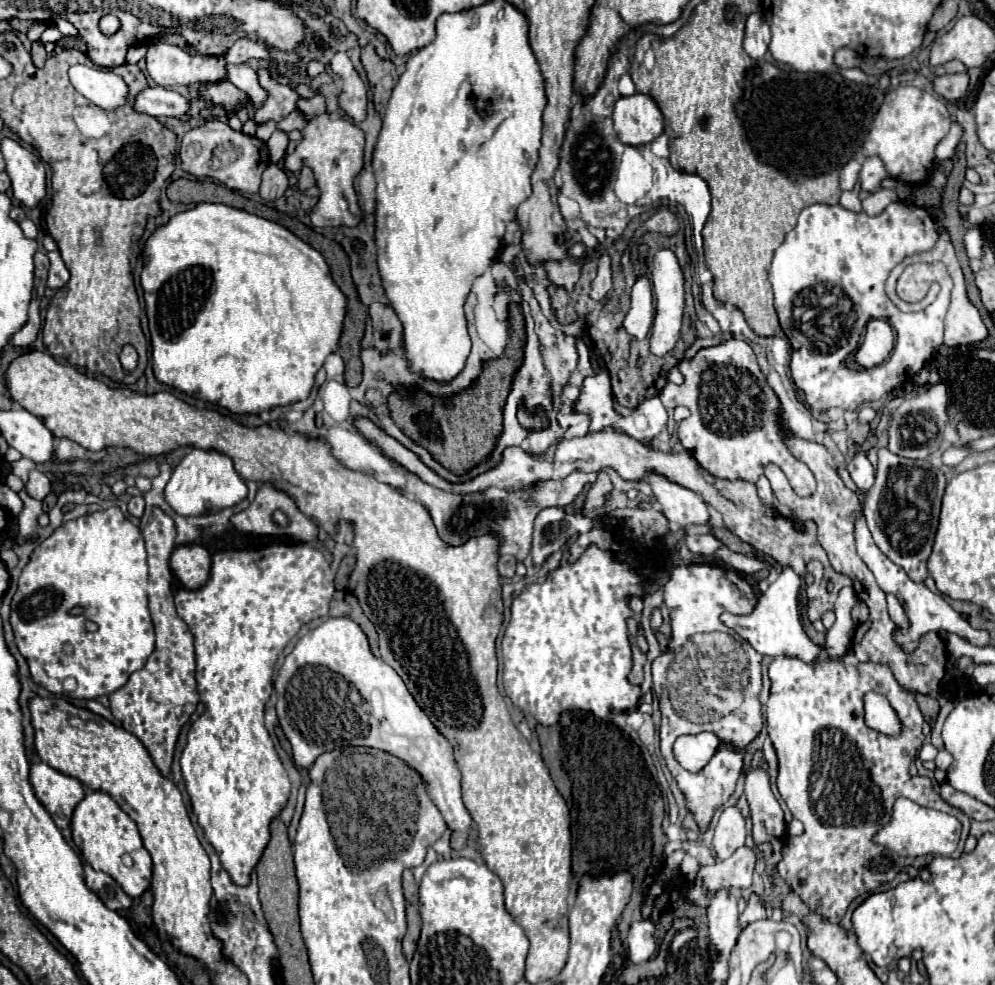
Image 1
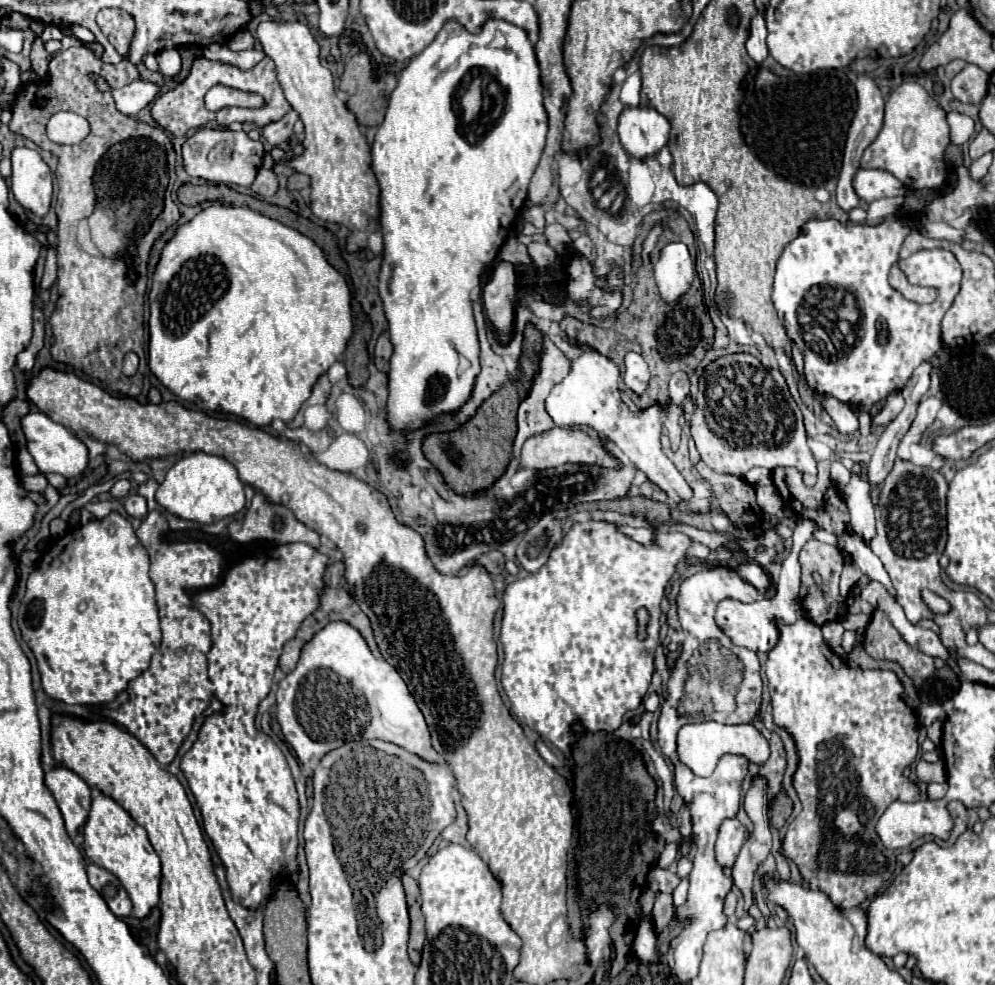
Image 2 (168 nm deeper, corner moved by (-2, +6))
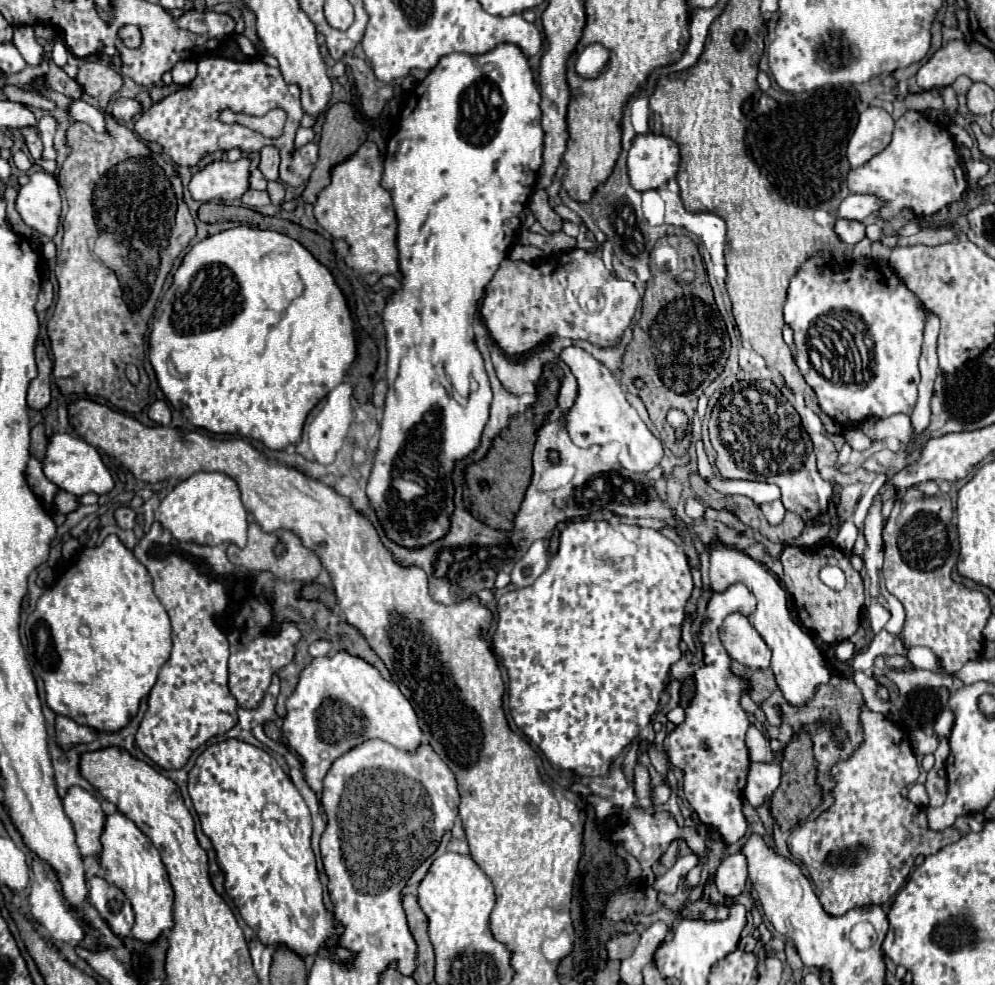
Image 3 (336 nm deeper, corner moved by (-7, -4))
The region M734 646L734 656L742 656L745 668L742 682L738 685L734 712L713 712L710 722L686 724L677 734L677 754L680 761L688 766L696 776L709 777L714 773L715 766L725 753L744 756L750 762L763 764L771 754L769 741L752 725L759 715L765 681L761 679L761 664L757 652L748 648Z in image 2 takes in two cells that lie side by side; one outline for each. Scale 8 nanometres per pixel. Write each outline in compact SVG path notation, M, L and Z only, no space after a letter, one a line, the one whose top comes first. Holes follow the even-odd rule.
M734 646L734 656L742 656L742 664L745 668L742 674L742 682L738 685L734 712L713 712L711 721L721 724L737 725L752 723L759 715L760 701L762 699L765 681L761 679L761 664L758 661L757 652L748 648Z
M717 721L686 724L677 734L677 754L680 761L688 766L696 776L709 777L725 753L744 756L750 762L763 764L771 754L769 741L752 725L727 725Z

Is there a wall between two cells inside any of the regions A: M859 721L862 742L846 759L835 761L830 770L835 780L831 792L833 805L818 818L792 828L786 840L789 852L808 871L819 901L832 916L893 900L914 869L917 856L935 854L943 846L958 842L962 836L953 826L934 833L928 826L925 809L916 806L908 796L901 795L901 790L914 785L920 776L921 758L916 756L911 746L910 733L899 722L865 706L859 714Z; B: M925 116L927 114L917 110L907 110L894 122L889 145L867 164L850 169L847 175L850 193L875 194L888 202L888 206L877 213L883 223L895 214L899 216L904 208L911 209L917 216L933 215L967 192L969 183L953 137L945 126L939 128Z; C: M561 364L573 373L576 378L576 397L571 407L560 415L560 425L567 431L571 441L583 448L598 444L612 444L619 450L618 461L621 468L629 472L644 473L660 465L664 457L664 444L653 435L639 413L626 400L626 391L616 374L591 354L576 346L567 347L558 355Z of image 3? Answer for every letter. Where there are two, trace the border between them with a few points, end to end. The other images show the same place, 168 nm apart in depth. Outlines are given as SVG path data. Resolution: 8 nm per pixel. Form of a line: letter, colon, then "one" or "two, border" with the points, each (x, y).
A: one
B: one
C: one

